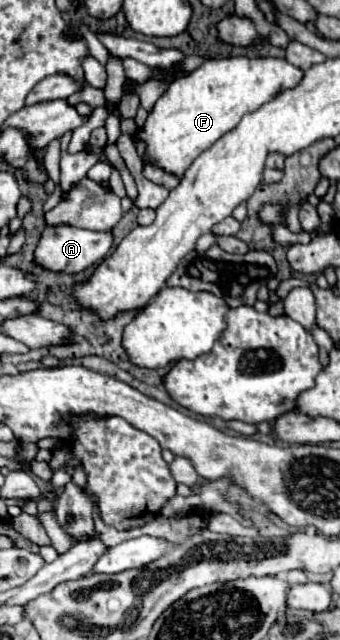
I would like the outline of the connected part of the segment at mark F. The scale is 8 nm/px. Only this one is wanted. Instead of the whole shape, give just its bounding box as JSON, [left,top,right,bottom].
[136,55,304,175]

